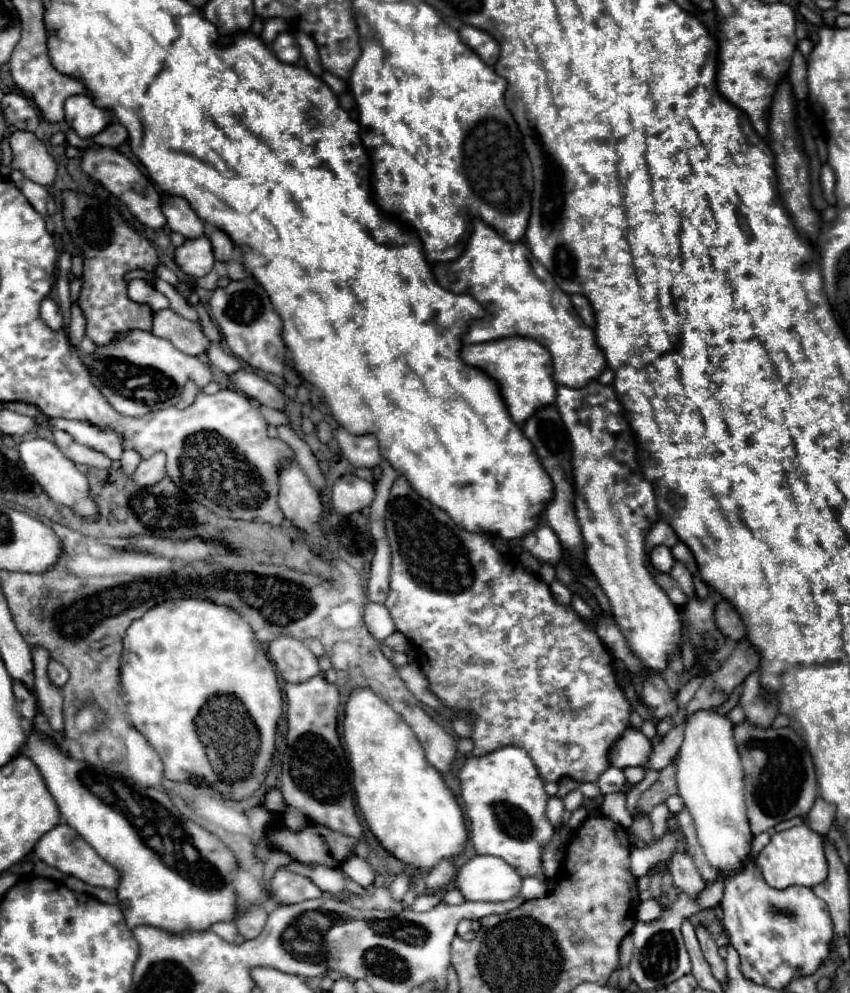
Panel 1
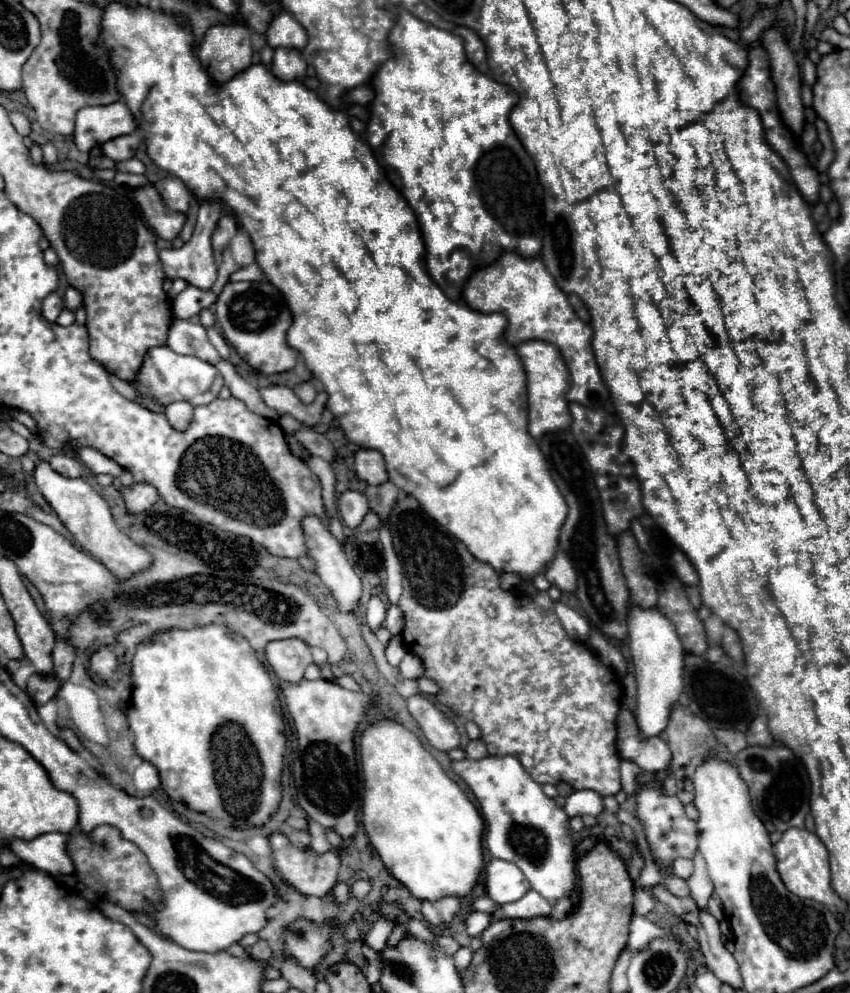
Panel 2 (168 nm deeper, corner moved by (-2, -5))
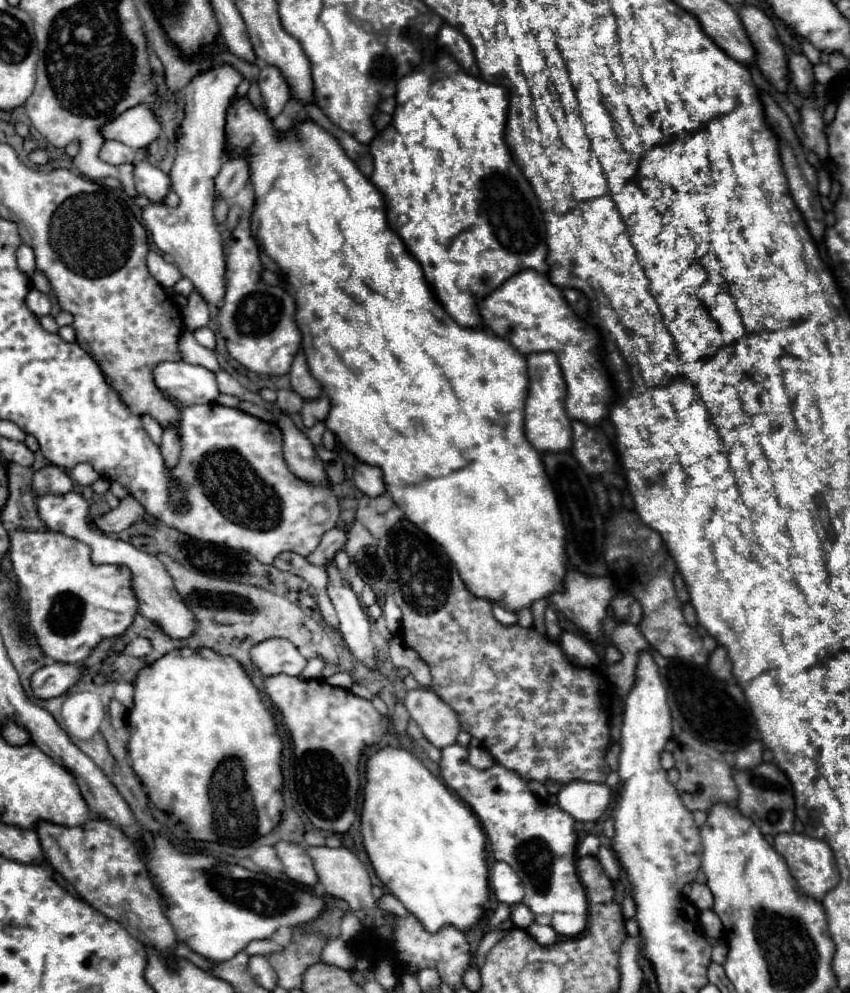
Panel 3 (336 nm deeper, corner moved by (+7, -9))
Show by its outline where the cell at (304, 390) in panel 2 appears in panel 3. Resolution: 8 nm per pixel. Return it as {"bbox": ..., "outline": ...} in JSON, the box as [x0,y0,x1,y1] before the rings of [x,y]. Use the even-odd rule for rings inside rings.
{"bbox":[277,390,303,414],"outline":[[[277,390],[277,406],[283,412],[297,414],[297,412],[301,412],[303,398],[297,392],[293,392],[293,390]]]}

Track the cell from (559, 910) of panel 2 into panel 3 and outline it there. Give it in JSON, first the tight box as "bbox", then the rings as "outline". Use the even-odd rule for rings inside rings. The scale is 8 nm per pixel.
{"bbox":[527,922,557,946],"outline":[[[533,922],[533,924],[527,928],[527,932],[529,932],[539,944],[543,944],[543,946],[549,946],[549,944],[553,944],[553,942],[557,940],[557,934],[553,932],[553,928],[541,926],[541,924],[537,924],[537,922]]]}

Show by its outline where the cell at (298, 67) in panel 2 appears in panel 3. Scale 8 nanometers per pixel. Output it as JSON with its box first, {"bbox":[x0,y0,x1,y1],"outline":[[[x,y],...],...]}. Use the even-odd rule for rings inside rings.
{"bbox":[257,64,291,118],"outline":[[[265,64],[261,68],[257,82],[259,82],[259,88],[261,88],[261,96],[263,96],[263,104],[267,108],[267,114],[271,118],[275,118],[283,110],[287,100],[291,98],[291,88],[289,88],[287,80],[279,72],[279,68]]]}

